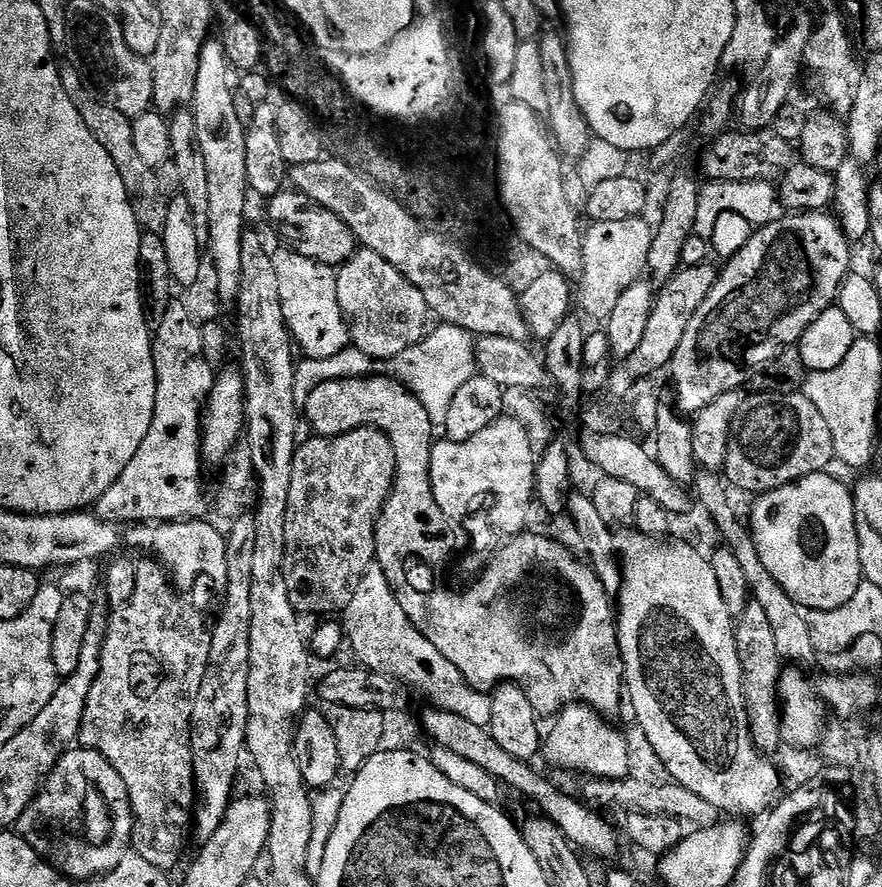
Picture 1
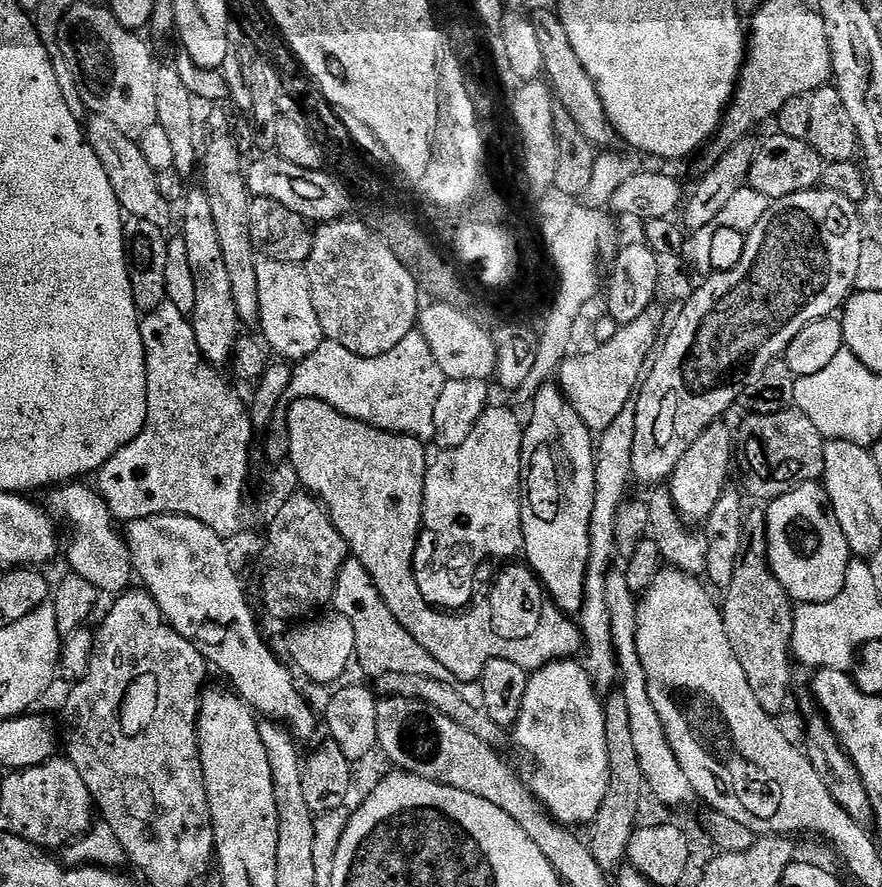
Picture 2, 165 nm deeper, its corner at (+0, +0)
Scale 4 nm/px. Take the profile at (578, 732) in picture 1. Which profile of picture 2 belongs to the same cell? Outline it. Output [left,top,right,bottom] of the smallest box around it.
[578,397,637,692]

